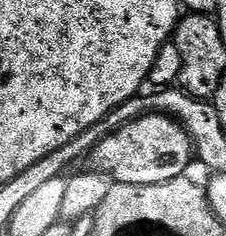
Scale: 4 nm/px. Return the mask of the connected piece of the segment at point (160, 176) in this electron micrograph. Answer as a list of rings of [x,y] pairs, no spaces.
[[[145,114],[128,122],[111,136],[107,136],[94,148],[91,155],[92,169],[105,174],[114,183],[123,184],[163,184],[175,180],[186,173],[185,170],[195,158],[193,142],[180,122],[167,114]]]

